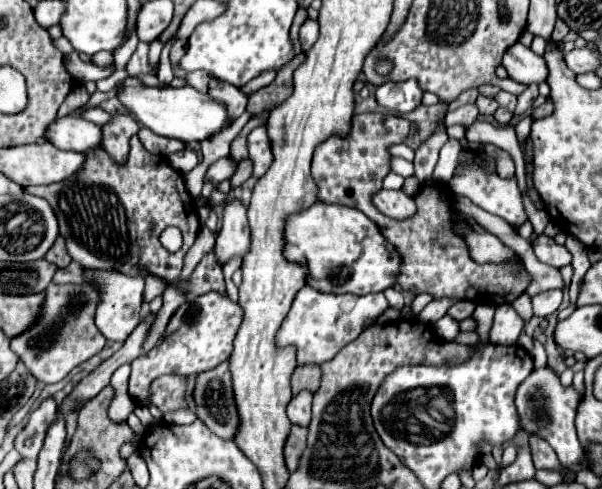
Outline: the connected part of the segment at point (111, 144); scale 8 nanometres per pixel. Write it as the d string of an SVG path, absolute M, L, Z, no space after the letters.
M115 113L109 123L101 127L103 131L103 147L105 151L117 161L123 163L129 153L129 137L133 137L139 131L137 121L131 115L119 115Z

